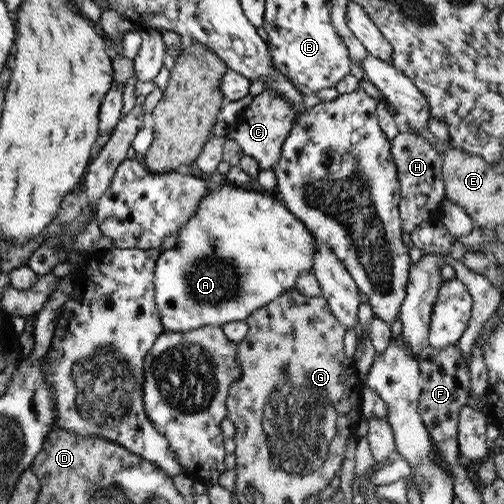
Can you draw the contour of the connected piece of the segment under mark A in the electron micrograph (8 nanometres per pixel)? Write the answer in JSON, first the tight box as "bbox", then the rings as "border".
{"bbox":[153,183,315,333],"border":[[[227,183],[219,189],[209,190],[197,206],[198,210],[194,213],[194,216],[183,227],[177,230],[177,234],[175,235],[177,243],[175,246],[169,248],[169,250],[163,250],[161,254],[158,254],[157,260],[155,261],[153,304],[155,304],[155,314],[157,314],[159,322],[161,322],[163,331],[182,333],[187,332],[187,330],[195,330],[195,328],[199,328],[199,326],[209,325],[221,327],[227,322],[246,320],[246,318],[259,307],[265,306],[268,302],[277,298],[279,294],[293,289],[295,286],[295,278],[297,278],[301,272],[311,271],[313,256],[315,256],[314,236],[310,230],[307,230],[307,227],[305,227],[305,224],[303,224],[299,218],[291,214],[281,202],[275,201],[270,193],[247,191],[241,189],[239,186],[232,186]]]}

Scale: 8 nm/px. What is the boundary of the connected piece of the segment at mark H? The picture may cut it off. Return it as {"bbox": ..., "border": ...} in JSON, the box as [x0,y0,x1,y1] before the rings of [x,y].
{"bbox":[390,132,445,233],"border":[[[397,132],[398,136],[390,141],[390,154],[395,164],[400,188],[398,214],[401,231],[410,233],[421,223],[436,221],[441,201],[445,199],[444,184],[441,176],[442,156],[437,154],[433,145],[413,132]]]}

